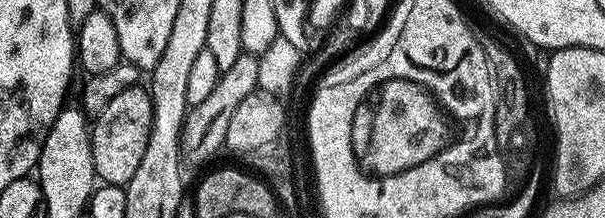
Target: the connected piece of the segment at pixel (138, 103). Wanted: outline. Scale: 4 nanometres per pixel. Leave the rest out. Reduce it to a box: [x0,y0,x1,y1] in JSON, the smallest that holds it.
[91,84,152,187]

